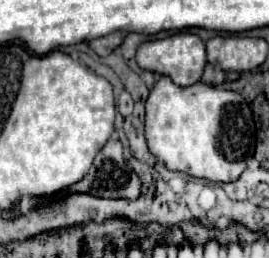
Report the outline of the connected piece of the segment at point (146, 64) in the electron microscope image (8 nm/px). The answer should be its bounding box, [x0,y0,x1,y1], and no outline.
[137,33,205,87]

